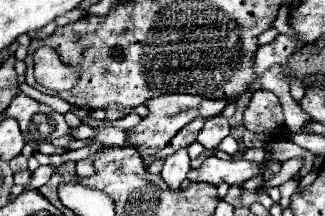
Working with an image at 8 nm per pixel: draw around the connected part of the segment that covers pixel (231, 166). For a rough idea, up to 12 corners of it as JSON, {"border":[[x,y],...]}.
{"border":[[205,158],[197,170],[189,170],[191,182],[241,186],[261,176],[267,164],[245,158]]}

